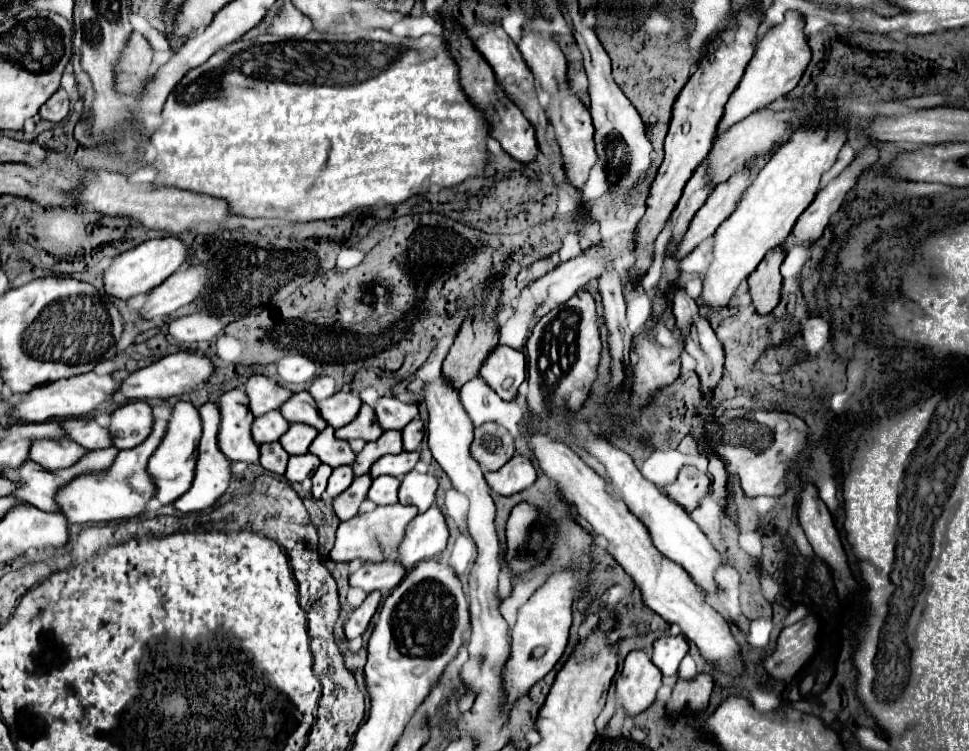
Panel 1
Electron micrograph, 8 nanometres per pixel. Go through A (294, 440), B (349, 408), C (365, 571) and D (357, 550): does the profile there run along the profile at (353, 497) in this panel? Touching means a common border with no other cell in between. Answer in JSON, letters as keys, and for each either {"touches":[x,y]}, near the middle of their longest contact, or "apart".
{"A":"apart","B":"apart","C":"apart","D":{"touches":[351,517]}}

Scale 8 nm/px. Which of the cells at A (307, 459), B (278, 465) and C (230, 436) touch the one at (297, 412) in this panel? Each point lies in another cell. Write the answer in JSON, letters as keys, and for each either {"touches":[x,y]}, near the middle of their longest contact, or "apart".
{"A":"apart","B":"apart","C":"apart"}

